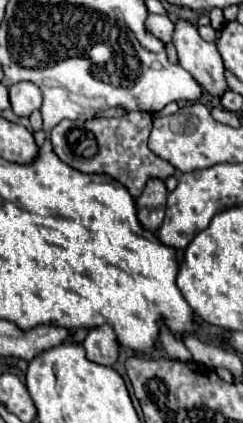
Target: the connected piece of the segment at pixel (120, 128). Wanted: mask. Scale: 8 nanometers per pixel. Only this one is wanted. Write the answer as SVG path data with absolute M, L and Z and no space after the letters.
M133 111L115 119L107 119L107 117L97 117L89 121L65 119L57 127L53 127L49 139L55 155L73 169L83 173L107 173L117 181L121 181L133 197L139 197L149 179L153 177L167 179L169 175L175 173L175 169L167 161L157 157L147 147L151 127L153 121L149 113Z

